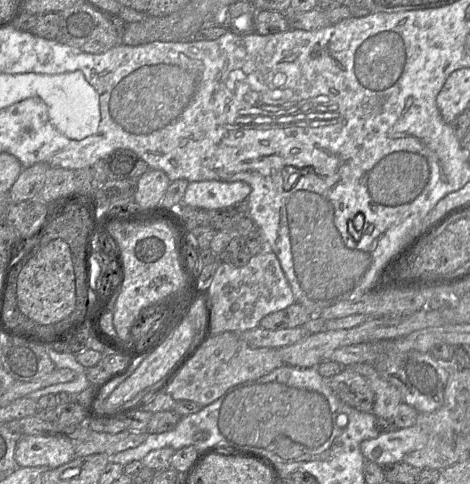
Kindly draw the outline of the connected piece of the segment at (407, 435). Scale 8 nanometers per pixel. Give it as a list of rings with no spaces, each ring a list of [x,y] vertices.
[[[413,425],[366,439],[361,442],[360,449],[366,460],[386,467],[401,462],[406,454],[422,448],[426,443],[427,433]]]

